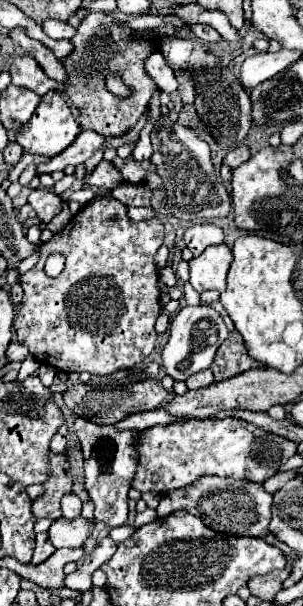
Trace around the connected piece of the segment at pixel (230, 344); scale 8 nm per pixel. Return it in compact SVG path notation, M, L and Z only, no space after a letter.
M230 331L226 341L220 345L216 359L212 363L212 373L216 381L224 381L230 379L234 375L240 375L252 367L264 367L262 363L258 363L256 359L252 359L246 353L244 347L244 339L238 331Z

